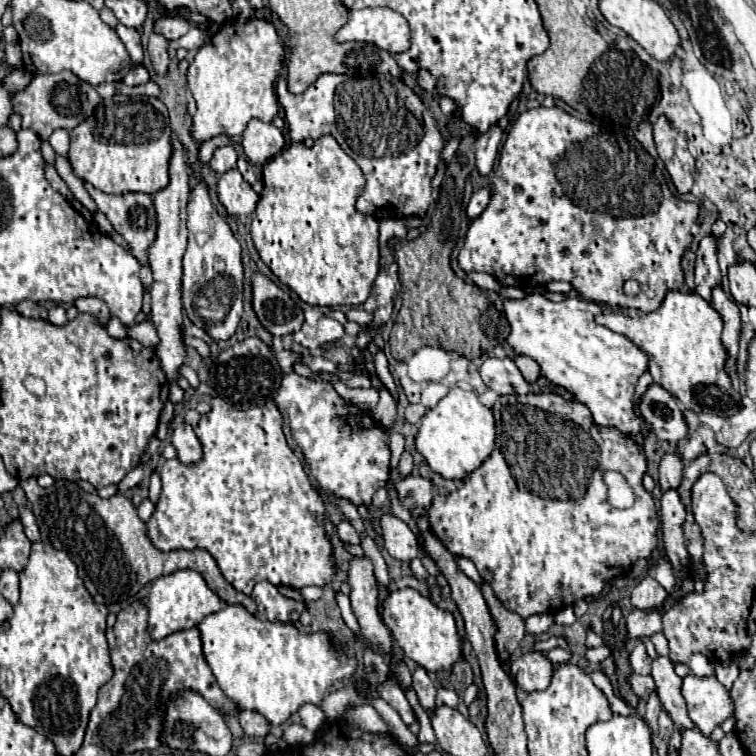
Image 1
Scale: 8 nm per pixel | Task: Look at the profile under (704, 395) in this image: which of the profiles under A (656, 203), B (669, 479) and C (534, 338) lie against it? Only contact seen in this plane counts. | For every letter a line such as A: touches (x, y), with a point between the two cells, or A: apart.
A: touches (662, 300)
B: apart
C: touches (622, 335)

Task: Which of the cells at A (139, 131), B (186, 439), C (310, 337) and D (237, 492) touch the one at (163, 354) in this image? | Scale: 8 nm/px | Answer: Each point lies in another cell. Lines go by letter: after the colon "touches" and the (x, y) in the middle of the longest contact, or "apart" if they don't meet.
A: touches (168, 166)
B: apart
C: apart
D: apart

